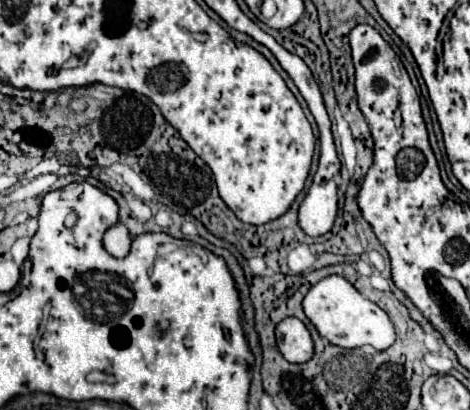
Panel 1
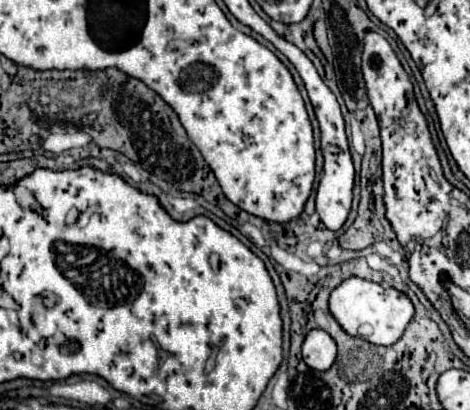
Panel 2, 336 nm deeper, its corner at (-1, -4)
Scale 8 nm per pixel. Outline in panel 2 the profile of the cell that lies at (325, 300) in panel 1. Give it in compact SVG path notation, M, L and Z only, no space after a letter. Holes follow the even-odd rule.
M349 278L341 282L329 298L329 310L335 316L335 320L343 326L343 330L351 336L359 336L367 342L379 344L379 346L391 346L395 344L401 334L405 332L407 324L413 318L413 302L395 288L385 288L377 282L369 282L363 278Z

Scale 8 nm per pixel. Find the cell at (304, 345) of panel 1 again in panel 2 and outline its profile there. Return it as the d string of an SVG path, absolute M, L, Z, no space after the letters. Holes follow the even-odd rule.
M311 330L303 342L303 360L313 370L329 370L337 358L337 344L325 330Z

